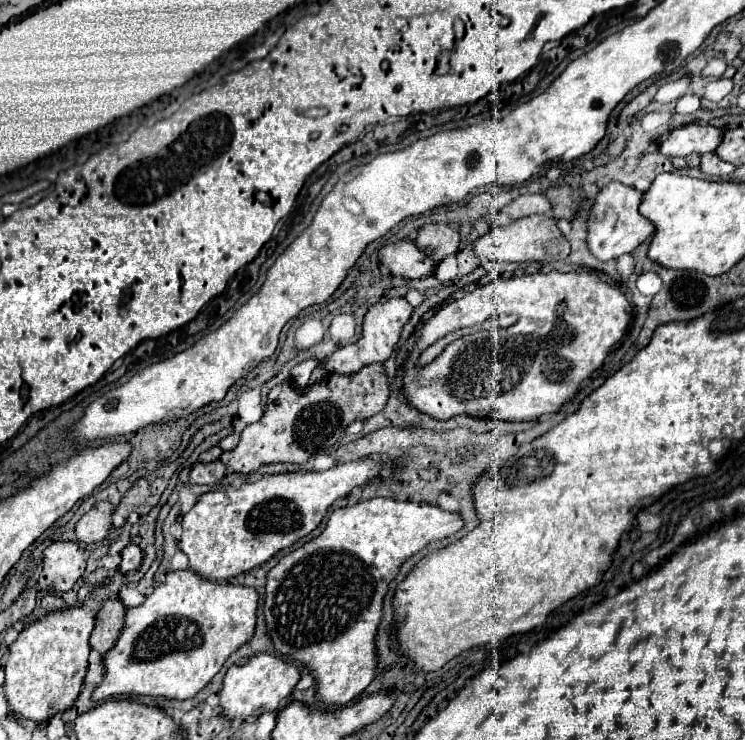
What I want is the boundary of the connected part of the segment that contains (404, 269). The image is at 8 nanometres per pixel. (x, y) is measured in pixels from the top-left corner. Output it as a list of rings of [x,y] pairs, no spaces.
[[[402,240],[388,244],[380,250],[380,264],[390,270],[394,278],[416,280],[426,278],[434,272],[434,262],[424,256],[422,250],[416,250],[412,240]]]

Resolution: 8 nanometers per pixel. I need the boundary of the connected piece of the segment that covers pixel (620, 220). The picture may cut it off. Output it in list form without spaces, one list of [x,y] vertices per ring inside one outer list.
[[[610,182],[598,192],[588,212],[588,222],[586,222],[586,246],[594,258],[612,260],[622,254],[630,254],[648,236],[654,234],[652,222],[638,212],[640,198],[642,198],[640,192],[620,182]]]

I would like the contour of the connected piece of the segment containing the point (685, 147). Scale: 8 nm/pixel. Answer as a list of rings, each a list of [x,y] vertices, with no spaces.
[[[688,124],[674,128],[666,138],[658,142],[660,154],[668,158],[684,158],[688,154],[706,154],[714,152],[716,146],[722,140],[722,130],[714,126],[698,126],[698,124]]]

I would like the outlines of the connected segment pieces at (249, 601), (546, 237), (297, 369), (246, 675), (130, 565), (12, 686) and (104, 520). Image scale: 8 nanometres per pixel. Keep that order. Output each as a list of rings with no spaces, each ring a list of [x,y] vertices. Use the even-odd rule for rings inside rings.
[[[188,568],[168,572],[166,580],[138,608],[126,612],[120,638],[102,656],[104,676],[92,692],[92,700],[102,702],[112,696],[188,700],[196,696],[226,658],[252,638],[256,606],[254,588],[206,582]]]
[[[534,214],[514,220],[506,226],[492,228],[474,242],[474,254],[480,260],[504,260],[504,262],[564,262],[570,252],[570,244],[556,226],[552,214]]]
[[[308,358],[308,360],[302,360],[302,362],[298,362],[294,368],[292,368],[292,382],[298,386],[298,388],[306,388],[308,386],[308,380],[310,380],[310,372],[316,368],[316,366],[320,366],[320,360],[312,360],[312,358]]]
[[[260,652],[244,664],[234,664],[228,668],[218,692],[222,716],[226,716],[228,720],[254,720],[264,712],[274,712],[278,710],[278,704],[290,696],[298,680],[300,670],[294,664],[274,658],[268,652]]]
[[[126,546],[122,552],[120,552],[120,566],[118,566],[118,572],[120,574],[128,574],[132,570],[136,570],[142,562],[142,550],[138,546]]]
[[[76,606],[68,612],[46,614],[20,632],[8,648],[8,660],[4,664],[4,696],[12,714],[44,724],[58,712],[62,714],[72,708],[88,668],[88,638],[94,628],[94,616],[96,610]]]
[[[98,502],[90,512],[86,512],[76,524],[76,540],[80,544],[94,544],[108,536],[112,524],[112,506],[108,502]]]

